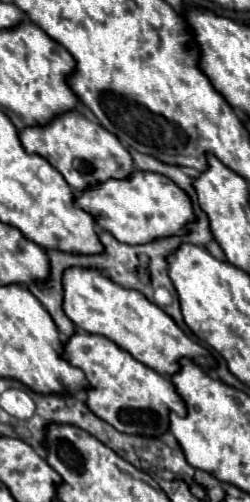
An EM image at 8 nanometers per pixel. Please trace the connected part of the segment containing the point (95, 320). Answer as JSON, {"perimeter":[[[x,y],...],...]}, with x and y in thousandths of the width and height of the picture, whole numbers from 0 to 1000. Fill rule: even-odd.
{"perimeter":[[[264,536],[256,584],[256,620],[312,655],[456,679],[544,719],[632,739],[640,747],[696,747],[696,739],[712,739],[712,715],[760,715],[816,735],[864,731],[864,715],[840,707],[840,699],[760,679],[688,639],[688,631],[672,631],[632,608],[592,600],[552,580],[520,580],[448,564],[376,536]]]}

